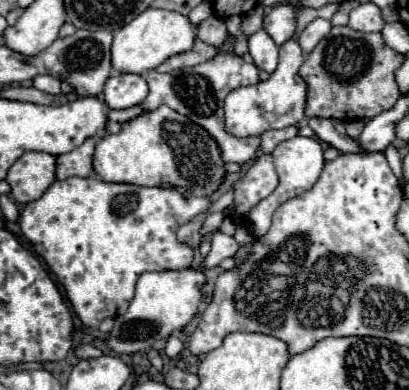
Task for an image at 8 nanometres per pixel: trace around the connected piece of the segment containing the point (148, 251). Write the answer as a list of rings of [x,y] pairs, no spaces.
[[[67,178],[67,180],[57,180],[39,200],[33,200],[29,202],[23,212],[21,212],[21,218],[19,218],[19,226],[25,234],[25,238],[35,246],[35,252],[47,262],[47,266],[51,268],[51,272],[57,276],[57,280],[61,282],[61,286],[65,288],[67,292],[67,298],[73,306],[73,310],[77,312],[77,316],[81,318],[81,322],[89,328],[97,328],[101,324],[101,320],[105,320],[107,316],[121,316],[125,314],[125,310],[129,308],[131,300],[133,300],[133,294],[135,294],[135,282],[137,278],[143,274],[143,272],[149,272],[149,270],[183,270],[183,268],[189,268],[191,262],[193,262],[193,248],[179,242],[175,232],[177,228],[191,220],[195,214],[207,210],[211,206],[211,200],[209,198],[183,198],[177,190],[173,188],[143,188],[143,186],[133,186],[133,184],[109,184],[109,182],[103,182],[103,180],[97,180],[97,178]]]

